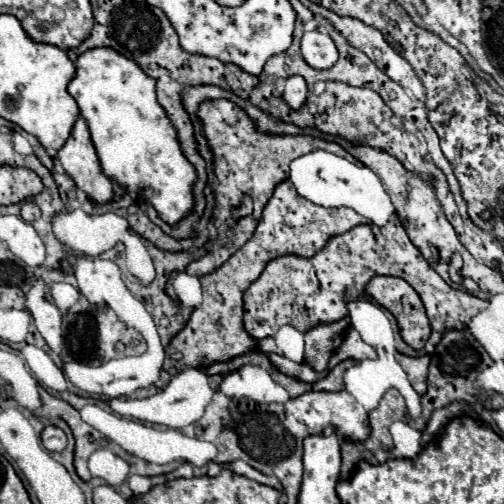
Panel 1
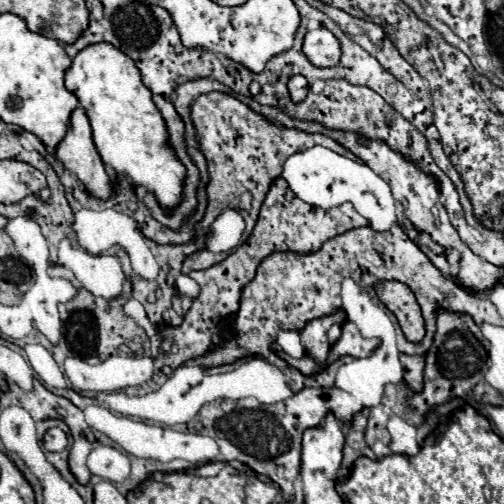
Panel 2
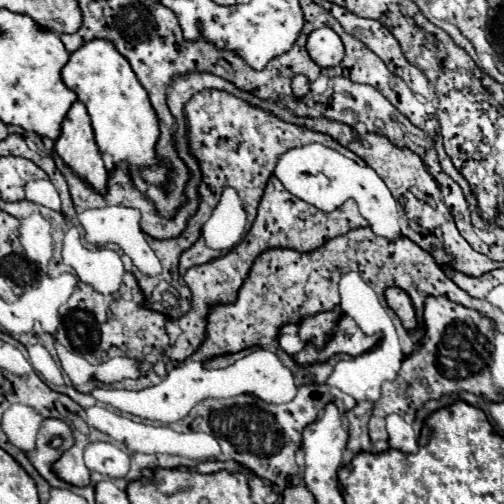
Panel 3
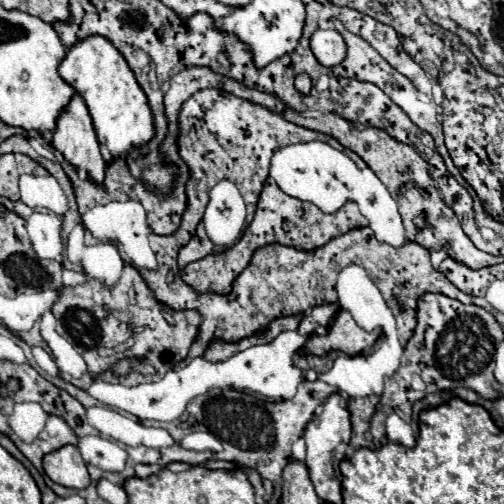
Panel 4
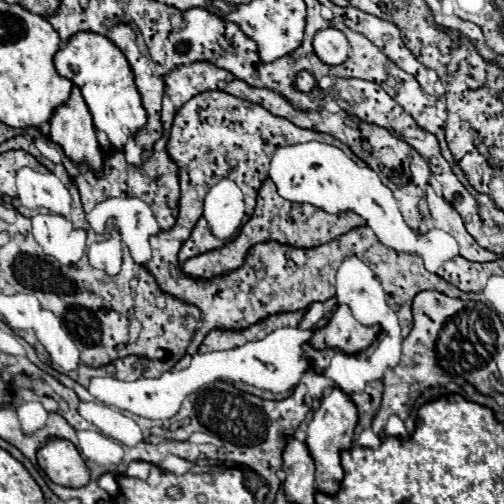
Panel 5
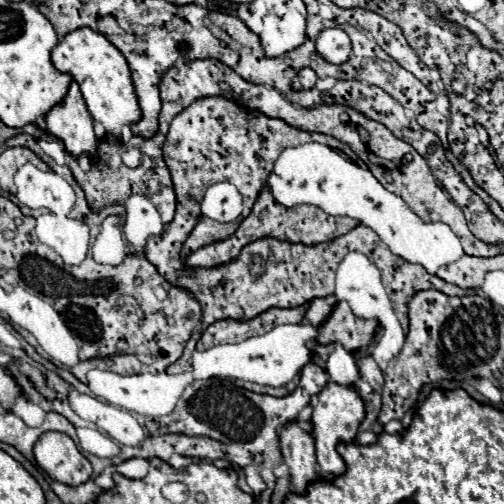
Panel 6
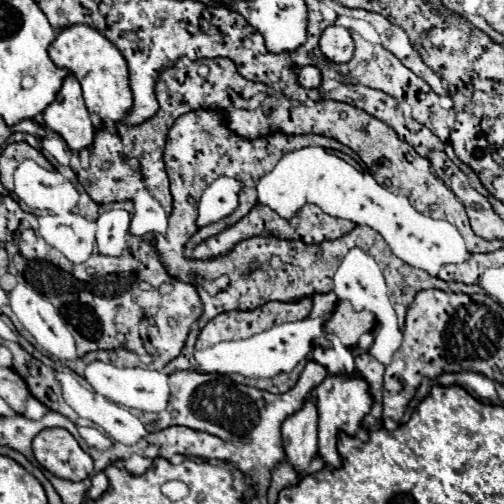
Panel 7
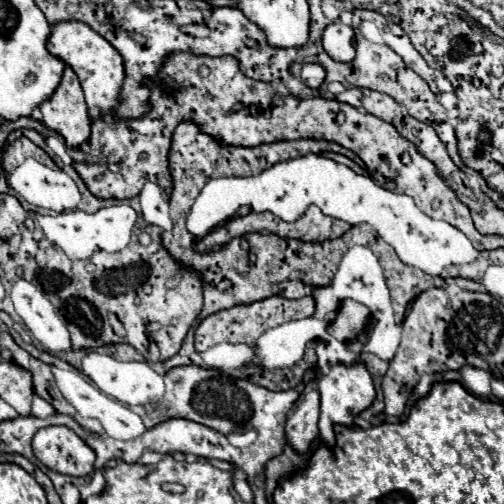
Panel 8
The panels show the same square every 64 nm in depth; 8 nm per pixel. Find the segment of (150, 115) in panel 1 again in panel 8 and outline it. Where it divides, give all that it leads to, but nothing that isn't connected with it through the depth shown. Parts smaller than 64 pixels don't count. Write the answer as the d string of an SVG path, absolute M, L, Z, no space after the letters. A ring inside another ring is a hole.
M60 22L52 26L48 52L76 72L88 106L96 106L102 114L112 114L116 110L124 82L124 62L120 52L108 40L82 22Z

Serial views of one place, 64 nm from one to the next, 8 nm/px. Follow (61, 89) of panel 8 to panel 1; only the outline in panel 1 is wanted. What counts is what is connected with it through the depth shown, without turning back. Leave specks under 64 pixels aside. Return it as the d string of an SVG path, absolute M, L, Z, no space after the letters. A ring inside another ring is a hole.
M82 118L76 120L68 142L58 152L58 160L64 172L76 182L82 192L86 192L92 202L106 204L114 198L112 182L102 174L88 126Z

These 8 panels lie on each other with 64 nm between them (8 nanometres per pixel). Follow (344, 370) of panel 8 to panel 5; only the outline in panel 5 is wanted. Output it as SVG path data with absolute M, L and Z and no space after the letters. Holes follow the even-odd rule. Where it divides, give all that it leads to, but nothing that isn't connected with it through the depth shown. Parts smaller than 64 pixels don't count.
M332 388L320 402L320 408L314 410L314 416L308 424L308 436L306 436L306 446L308 452L314 460L316 466L316 490L328 496L334 496L340 488L344 470L340 466L340 452L350 448L352 442L352 434L354 434L354 426L358 422L358 412L356 406L352 404L350 396L340 392L340 388Z

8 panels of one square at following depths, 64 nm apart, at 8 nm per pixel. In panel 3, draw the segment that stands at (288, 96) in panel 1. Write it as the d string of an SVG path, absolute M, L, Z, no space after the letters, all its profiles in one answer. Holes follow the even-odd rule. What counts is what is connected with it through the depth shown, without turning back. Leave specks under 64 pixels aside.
M294 76L292 78L292 92L296 98L304 98L310 92L310 82L306 76Z

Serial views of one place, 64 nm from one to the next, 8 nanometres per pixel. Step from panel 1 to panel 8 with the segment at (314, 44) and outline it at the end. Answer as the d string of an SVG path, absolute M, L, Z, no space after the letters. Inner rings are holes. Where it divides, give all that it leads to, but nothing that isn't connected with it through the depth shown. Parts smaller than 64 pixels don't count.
M330 24L322 34L322 46L326 54L336 62L350 62L354 58L354 30L346 24Z

